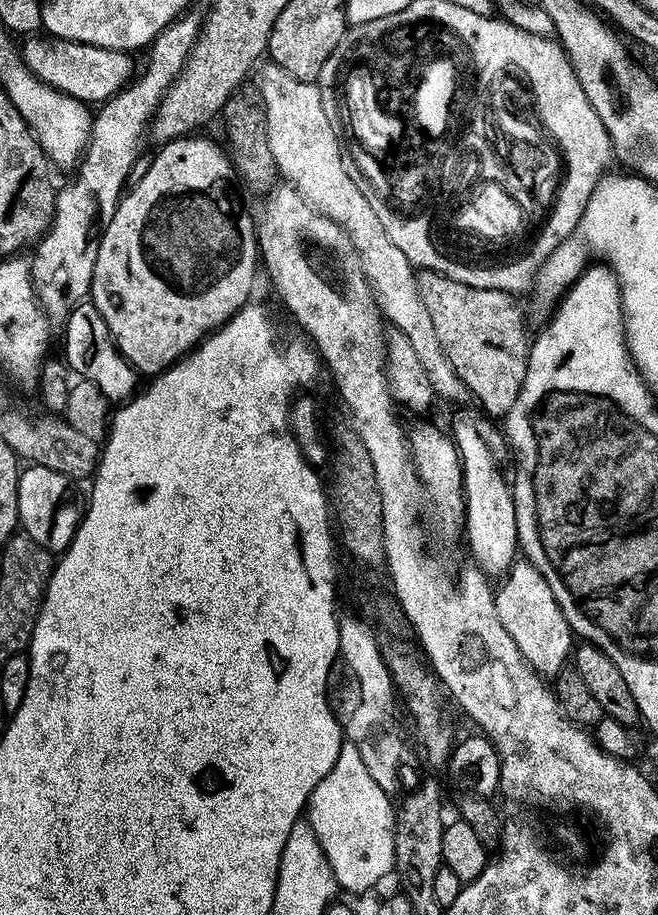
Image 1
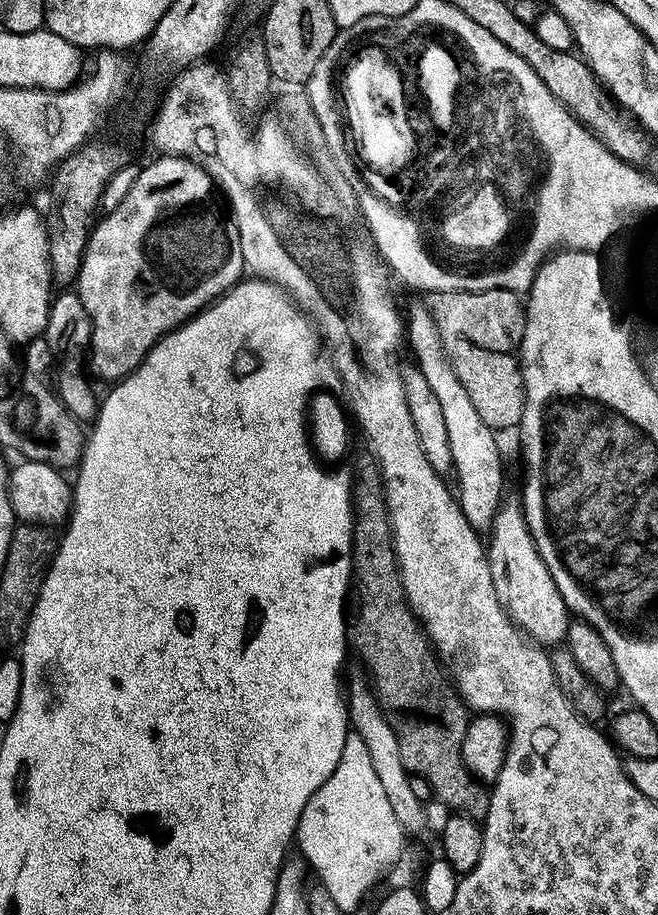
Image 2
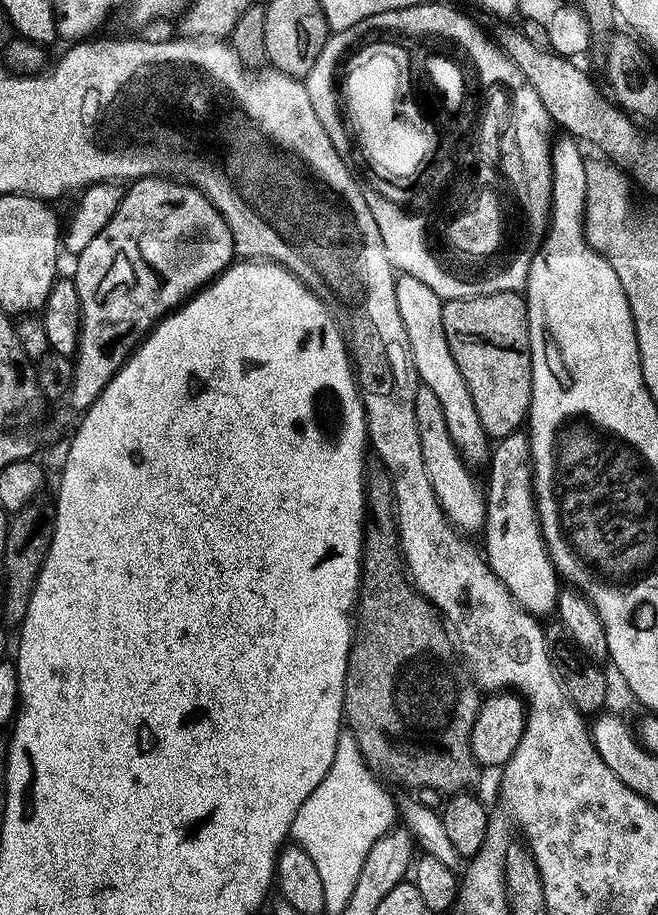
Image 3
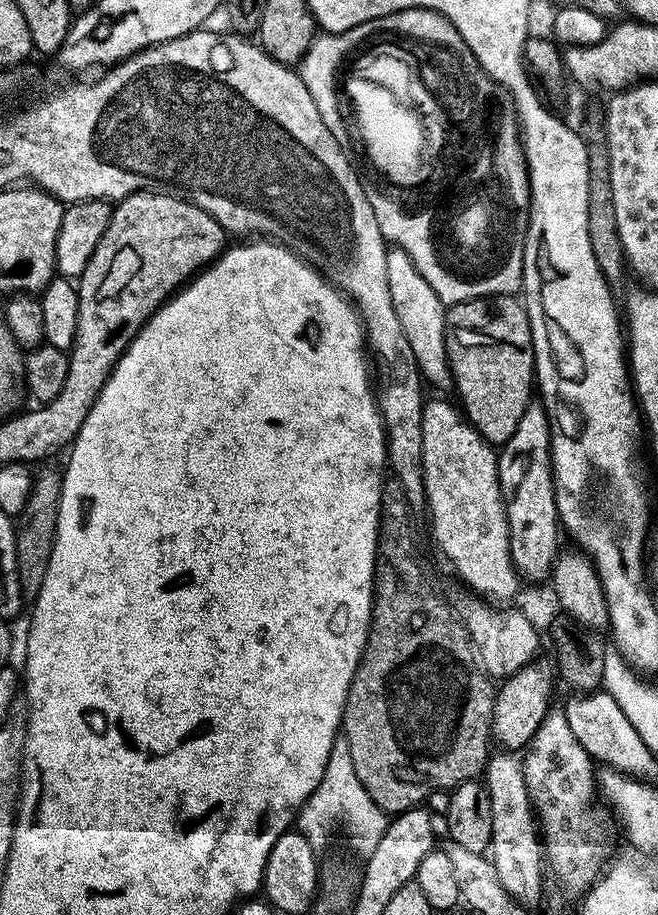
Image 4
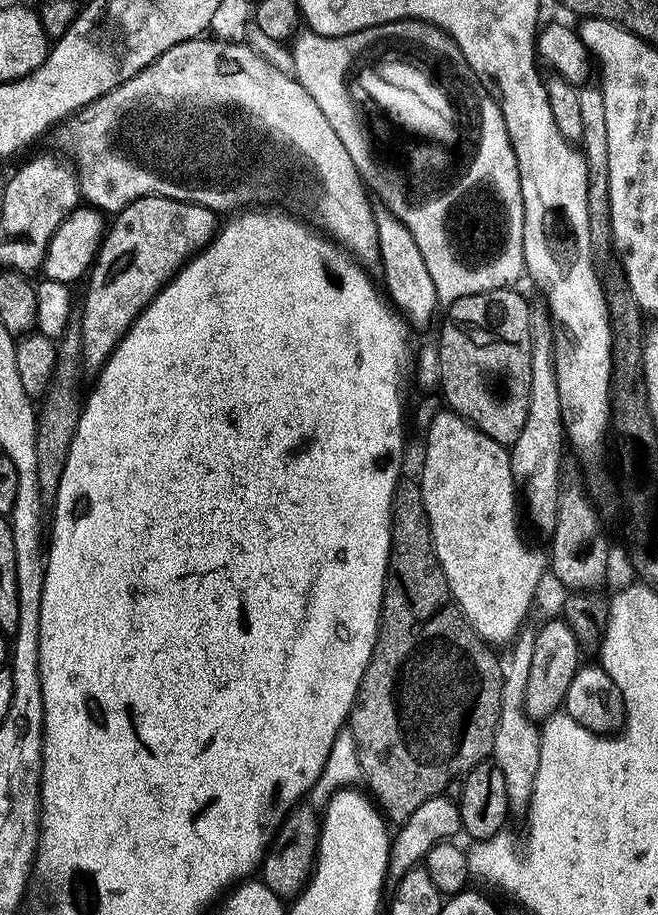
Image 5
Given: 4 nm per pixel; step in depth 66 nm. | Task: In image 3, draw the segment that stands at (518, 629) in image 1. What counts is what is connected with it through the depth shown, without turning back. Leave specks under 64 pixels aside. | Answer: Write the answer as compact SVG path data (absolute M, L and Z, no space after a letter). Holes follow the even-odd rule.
M521 430L495 441L487 465L490 478L486 480L486 513L484 515L485 548L494 575L510 590L520 606L537 618L557 611L562 581L552 565L548 544L540 525L536 508L536 486L532 473L532 442L527 431Z

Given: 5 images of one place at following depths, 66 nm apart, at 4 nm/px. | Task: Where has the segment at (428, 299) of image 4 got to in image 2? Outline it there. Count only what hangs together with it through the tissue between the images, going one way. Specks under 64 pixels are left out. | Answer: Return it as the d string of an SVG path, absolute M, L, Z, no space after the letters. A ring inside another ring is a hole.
M427 307L416 308L406 320L406 340L412 343L412 352L420 366L422 378L434 390L435 397L442 406L442 418L446 422L446 434L450 442L452 468L460 482L458 499L460 508L466 514L470 526L477 530L491 529L496 519L504 493L504 464L500 461L500 448L496 445L497 433L482 422L482 414L474 406L466 386L460 381L459 374L444 351L444 343L440 341L440 331L436 328L436 319Z

